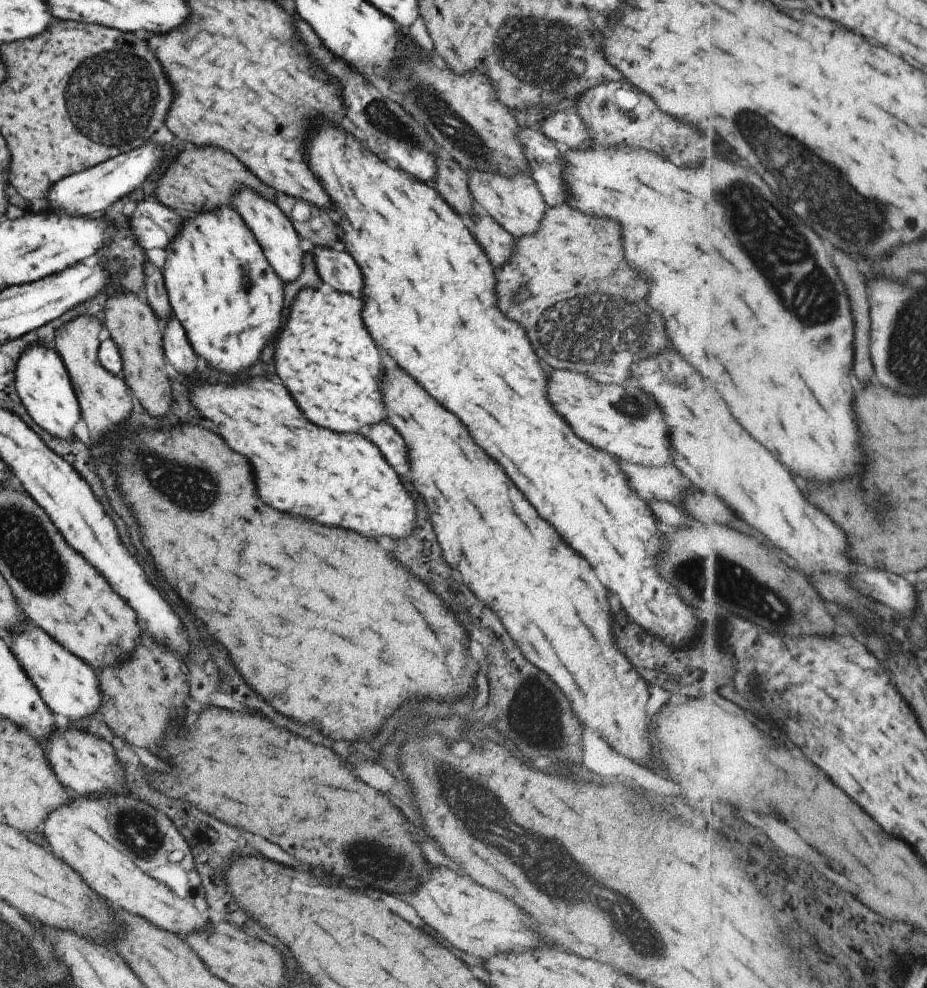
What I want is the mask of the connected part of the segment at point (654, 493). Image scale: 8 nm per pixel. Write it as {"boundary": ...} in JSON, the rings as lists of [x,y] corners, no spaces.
{"boundary":[[[621,464],[619,470],[625,474],[627,486],[641,496],[641,500],[675,500],[681,490],[681,474],[671,466],[645,468],[637,464]]]}

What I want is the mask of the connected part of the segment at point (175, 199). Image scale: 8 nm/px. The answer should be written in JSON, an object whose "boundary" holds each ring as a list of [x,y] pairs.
{"boundary":[[[209,145],[197,146],[183,149],[177,156],[173,157],[173,162],[163,170],[163,180],[159,178],[155,186],[155,198],[157,202],[177,212],[180,217],[194,217],[203,209],[212,209],[219,205],[229,205],[232,192],[239,186],[245,185],[257,191],[262,197],[271,199],[275,192],[260,183],[245,167],[229,152],[219,147]]]}

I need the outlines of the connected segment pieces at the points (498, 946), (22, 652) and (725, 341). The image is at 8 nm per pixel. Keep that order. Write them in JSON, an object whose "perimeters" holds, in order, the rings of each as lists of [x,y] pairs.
{"perimeters":[[[[445,866],[429,868],[429,876],[423,878],[415,890],[399,894],[397,898],[413,906],[423,924],[431,926],[443,940],[475,958],[487,958],[497,952],[515,952],[515,946],[517,952],[529,950],[535,948],[539,940],[537,934],[527,928],[527,916],[521,914],[515,904]]],[[[27,618],[11,629],[9,634],[11,634],[11,646],[9,646],[11,654],[15,656],[15,660],[19,660],[23,672],[35,684],[45,706],[51,704],[51,712],[67,716],[71,722],[89,716],[97,710],[100,692],[98,680],[95,671],[84,660],[66,651],[55,640],[51,640],[44,630]]],[[[621,143],[610,147],[595,145],[569,149],[559,147],[558,155],[562,162],[562,187],[568,198],[564,202],[585,216],[605,216],[617,220],[621,228],[621,244],[623,244],[623,260],[637,272],[641,272],[647,280],[647,302],[653,310],[657,310],[663,318],[665,334],[673,348],[701,374],[703,380],[717,380],[719,392],[725,396],[725,366],[727,366],[727,402],[733,408],[733,414],[741,424],[761,440],[777,458],[791,468],[793,474],[801,474],[803,478],[813,478],[817,482],[841,480],[849,474],[855,474],[861,468],[861,448],[859,448],[859,428],[853,410],[855,386],[851,382],[853,362],[855,362],[855,322],[851,314],[851,302],[847,288],[839,276],[837,266],[831,262],[821,236],[807,226],[781,198],[775,190],[749,168],[735,164],[723,158],[707,158],[701,162],[701,168],[677,168],[669,160],[653,154],[643,148],[630,147]]]]}

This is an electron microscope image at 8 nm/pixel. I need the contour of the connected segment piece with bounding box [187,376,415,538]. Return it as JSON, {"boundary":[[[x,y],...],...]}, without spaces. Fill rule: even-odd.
{"boundary":[[[263,376],[249,378],[241,384],[193,381],[187,389],[190,404],[217,426],[219,436],[233,452],[247,458],[253,468],[257,494],[271,508],[309,518],[317,524],[347,528],[367,538],[403,538],[409,534],[411,522],[415,518],[413,502],[403,490],[397,474],[381,458],[375,445],[365,440],[363,434],[338,433],[309,424],[309,420],[301,416],[286,388]]]}

